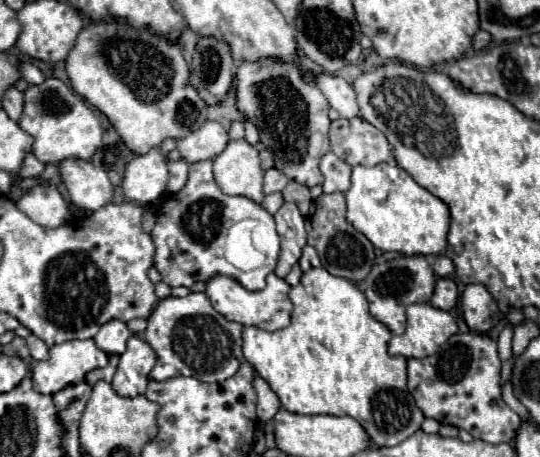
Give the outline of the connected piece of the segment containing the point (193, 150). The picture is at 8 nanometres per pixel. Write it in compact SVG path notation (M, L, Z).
M207 121L201 129L193 131L191 135L177 139L177 149L187 163L197 163L215 159L223 153L227 143L227 131L217 121Z

